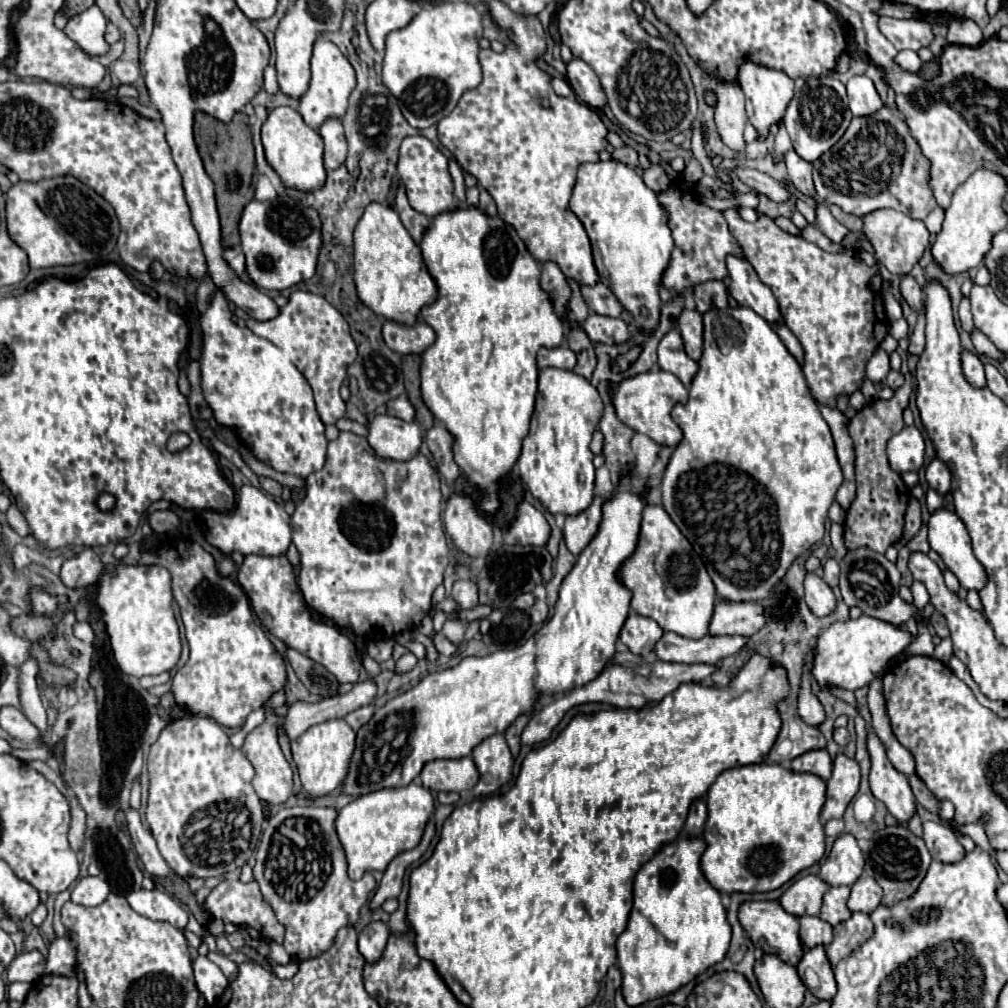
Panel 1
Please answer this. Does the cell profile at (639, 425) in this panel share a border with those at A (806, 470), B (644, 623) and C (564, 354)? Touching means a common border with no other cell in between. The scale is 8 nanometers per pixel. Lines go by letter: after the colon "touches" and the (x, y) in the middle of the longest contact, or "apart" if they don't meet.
A: touches (674, 420)
B: apart
C: apart

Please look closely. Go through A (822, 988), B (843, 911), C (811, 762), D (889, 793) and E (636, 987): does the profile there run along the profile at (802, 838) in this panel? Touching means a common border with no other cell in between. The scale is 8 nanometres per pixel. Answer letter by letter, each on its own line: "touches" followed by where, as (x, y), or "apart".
A: apart
B: apart
C: touches (808, 772)
D: apart
E: touches (702, 869)

